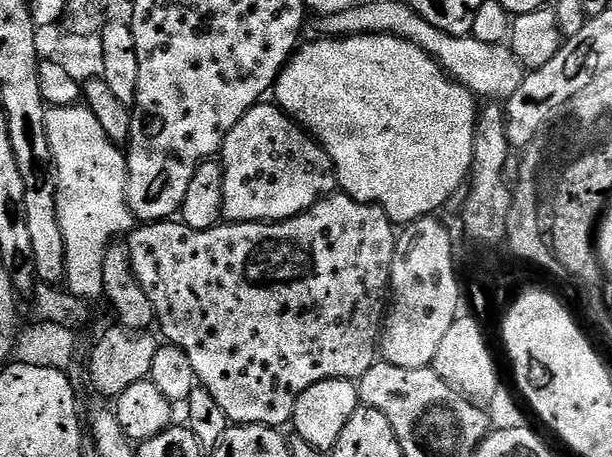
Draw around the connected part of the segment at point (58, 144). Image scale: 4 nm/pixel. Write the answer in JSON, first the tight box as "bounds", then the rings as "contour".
{"bounds":[46,105,132,301],"contour":[[[85,105],[50,107],[46,128],[56,189],[56,217],[64,235],[64,287],[76,297],[94,301],[104,292],[104,257],[113,240],[110,238],[121,231],[129,232],[132,227],[126,203],[126,156]]]}

